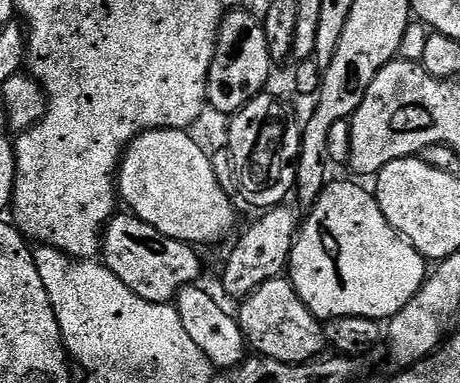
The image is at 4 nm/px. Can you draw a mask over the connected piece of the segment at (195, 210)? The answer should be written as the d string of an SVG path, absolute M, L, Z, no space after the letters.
M146 130L144 134L138 134L123 151L117 175L117 194L122 201L124 198L131 205L128 206L130 213L136 218L173 240L192 244L215 242L235 226L232 195L221 188L213 172L211 156L197 148L187 130Z

